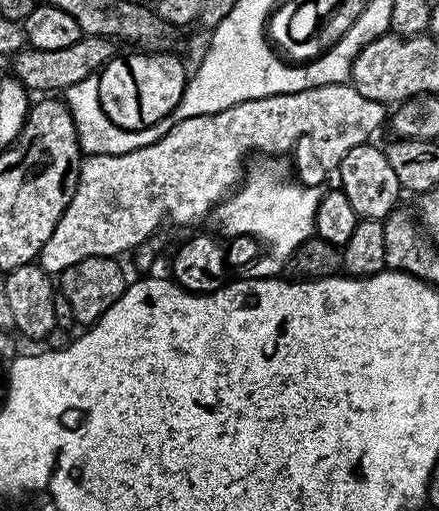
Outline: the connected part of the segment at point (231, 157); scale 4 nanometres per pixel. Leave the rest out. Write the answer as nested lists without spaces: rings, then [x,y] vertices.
[[[338,82],[337,84],[325,84],[324,86],[309,88],[301,92],[293,92],[292,94],[274,94],[273,96],[265,96],[257,100],[245,100],[241,104],[233,104],[233,108],[225,108],[216,114],[202,114],[201,116],[193,116],[189,120],[175,122],[169,128],[169,132],[165,136],[161,136],[161,140],[157,140],[145,148],[137,148],[133,152],[125,152],[124,154],[88,154],[82,159],[79,168],[79,183],[77,184],[77,188],[65,208],[61,220],[57,220],[57,228],[53,228],[53,236],[49,236],[49,240],[45,240],[45,248],[41,248],[37,265],[39,265],[45,273],[58,276],[63,273],[65,268],[69,268],[89,256],[115,258],[116,256],[120,256],[119,254],[125,253],[126,250],[132,249],[131,251],[134,251],[152,237],[151,233],[153,233],[166,218],[171,222],[176,222],[179,226],[187,226],[190,222],[201,221],[206,214],[208,217],[208,215],[214,211],[215,207],[240,185],[241,179],[245,174],[243,161],[246,160],[247,153],[249,153],[250,150],[260,150],[263,156],[275,156],[271,154],[287,154],[291,149],[295,149],[295,170],[299,173],[299,175],[297,175],[298,181],[305,186],[322,187],[324,185],[323,181],[327,178],[327,174],[334,175],[336,171],[338,171],[345,152],[349,152],[349,148],[353,148],[354,146],[368,145],[368,143],[374,139],[371,137],[378,132],[379,125],[381,125],[382,122],[384,125],[388,114],[388,107],[384,105],[384,103],[378,102],[377,100],[369,100],[369,96],[361,96],[355,86]]]

